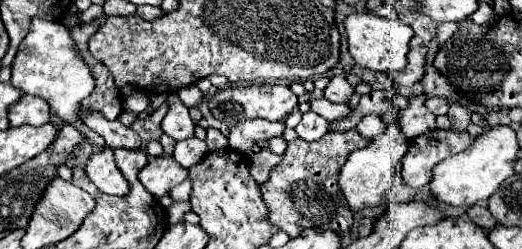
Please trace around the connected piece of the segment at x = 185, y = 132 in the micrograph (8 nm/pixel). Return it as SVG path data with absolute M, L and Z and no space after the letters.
M169 95L169 103L171 103L171 109L169 113L163 117L161 121L161 129L165 135L173 137L175 141L181 141L181 139L189 139L193 137L193 119L189 117L189 109L179 101L177 95Z

